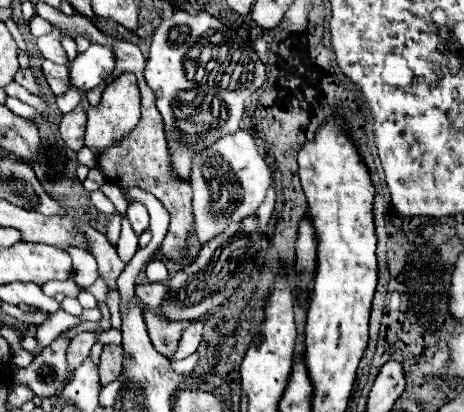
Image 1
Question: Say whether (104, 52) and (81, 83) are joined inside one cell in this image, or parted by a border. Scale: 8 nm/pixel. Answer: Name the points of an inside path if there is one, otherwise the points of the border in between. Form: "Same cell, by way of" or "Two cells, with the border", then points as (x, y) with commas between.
Same cell, by way of (90, 64), (80, 82)

